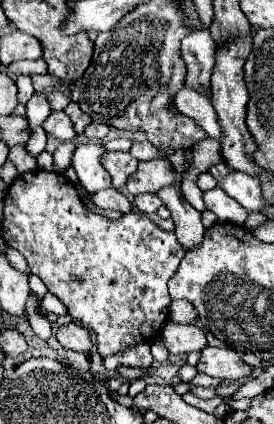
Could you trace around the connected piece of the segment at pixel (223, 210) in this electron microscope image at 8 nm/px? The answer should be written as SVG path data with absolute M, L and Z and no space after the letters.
M219 186L213 188L213 190L203 192L203 200L205 200L207 210L215 212L217 218L227 222L227 224L243 226L243 222L245 222L245 218L249 214L239 202L235 202L231 196L227 196Z

